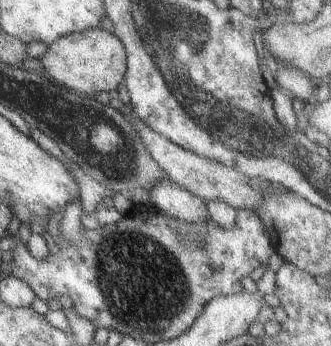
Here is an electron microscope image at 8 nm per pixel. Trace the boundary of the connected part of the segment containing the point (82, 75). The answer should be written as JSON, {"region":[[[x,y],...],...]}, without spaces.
{"region":[[[98,26],[59,37],[55,42],[48,44],[44,54],[39,58],[42,64],[41,72],[47,78],[82,95],[116,89],[118,84],[123,82],[125,59],[126,54],[120,40]]]}

